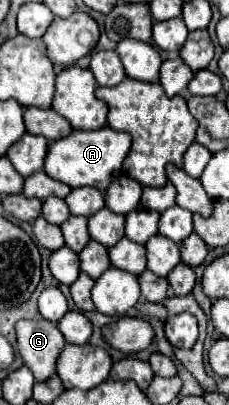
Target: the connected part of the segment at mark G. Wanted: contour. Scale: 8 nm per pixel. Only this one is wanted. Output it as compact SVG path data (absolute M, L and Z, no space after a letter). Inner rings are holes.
M46 319L18 321L16 335L18 353L22 355L24 365L34 373L34 379L48 379L56 371L56 359L66 345L56 323Z

